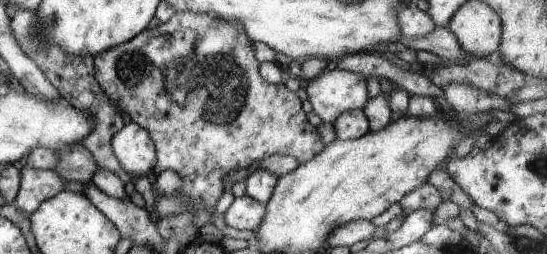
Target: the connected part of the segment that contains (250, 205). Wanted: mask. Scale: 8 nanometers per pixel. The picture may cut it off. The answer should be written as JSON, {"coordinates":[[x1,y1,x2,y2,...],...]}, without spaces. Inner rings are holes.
{"coordinates":[[249,196,235,197,228,210,223,214,225,224,235,230,253,230,257,232,265,220,267,204,249,198]]}

